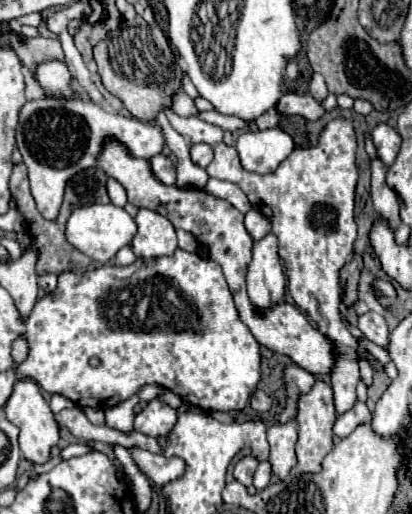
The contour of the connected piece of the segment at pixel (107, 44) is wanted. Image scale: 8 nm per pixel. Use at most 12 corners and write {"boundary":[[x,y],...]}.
{"boundary":[[123,23],[93,47],[105,89],[139,121],[183,73],[157,25]]}

